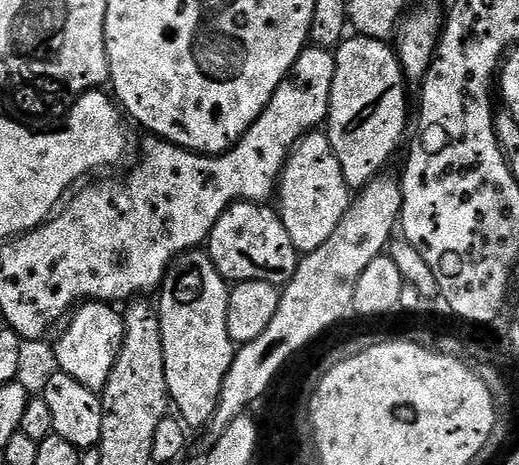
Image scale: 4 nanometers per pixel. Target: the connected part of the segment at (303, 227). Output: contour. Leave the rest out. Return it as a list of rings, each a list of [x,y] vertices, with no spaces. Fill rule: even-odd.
[[[327,131],[309,132],[296,143],[284,169],[278,185],[278,213],[290,234],[290,239],[300,254],[318,250],[330,234],[334,234],[342,214],[346,214],[350,203],[350,189],[338,166],[338,158],[330,146]]]

